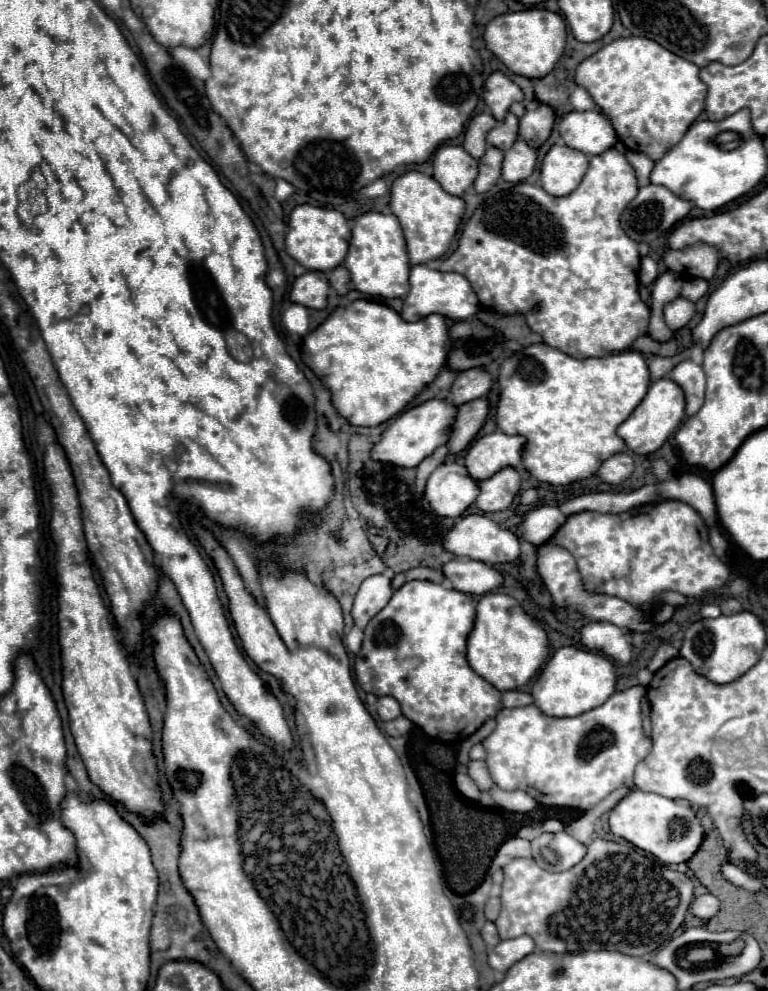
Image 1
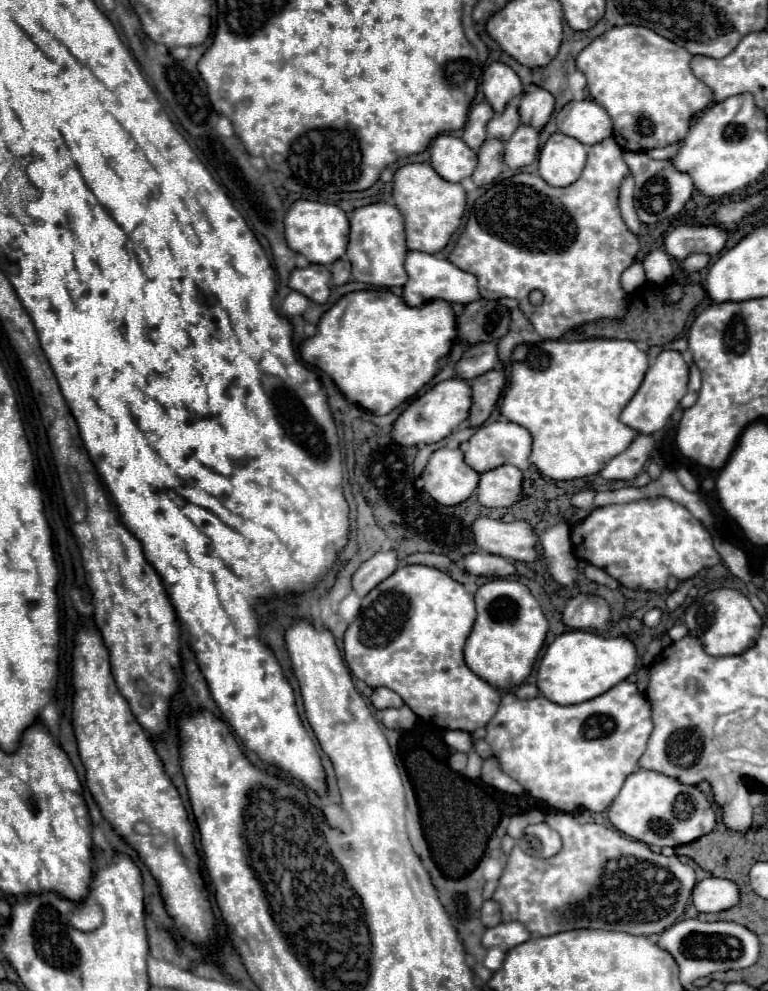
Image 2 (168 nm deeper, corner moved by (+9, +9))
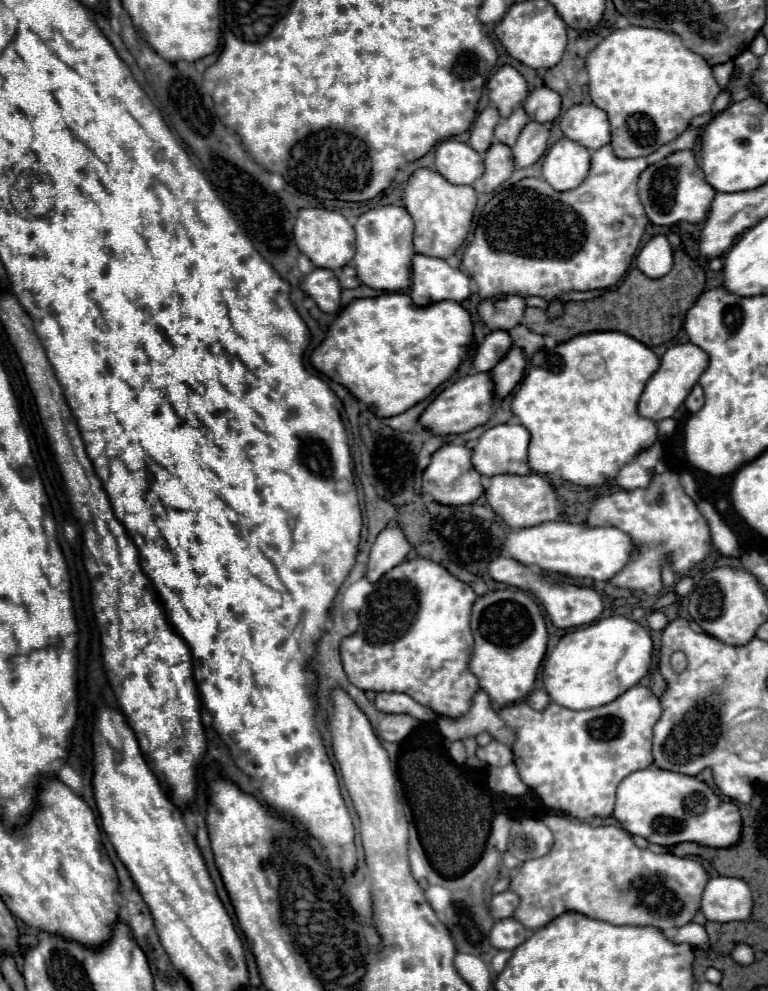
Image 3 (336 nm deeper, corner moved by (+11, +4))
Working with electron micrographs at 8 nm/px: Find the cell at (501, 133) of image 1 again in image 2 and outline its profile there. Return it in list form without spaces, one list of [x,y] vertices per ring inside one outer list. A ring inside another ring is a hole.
[[[507,105],[505,111],[501,115],[495,115],[489,123],[487,123],[487,133],[495,139],[501,139],[501,141],[507,141],[513,131],[519,127],[519,113],[517,113],[517,107],[513,105]]]

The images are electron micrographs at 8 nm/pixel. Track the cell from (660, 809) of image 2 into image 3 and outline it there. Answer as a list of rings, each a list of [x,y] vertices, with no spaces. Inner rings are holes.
[[[649,766],[645,770],[637,770],[631,776],[627,776],[617,790],[617,802],[613,816],[621,822],[621,826],[629,834],[643,836],[645,840],[661,846],[675,846],[681,842],[697,842],[701,846],[713,846],[713,848],[729,848],[739,842],[741,838],[741,814],[735,802],[723,802],[703,780],[671,770],[663,770],[657,766]]]

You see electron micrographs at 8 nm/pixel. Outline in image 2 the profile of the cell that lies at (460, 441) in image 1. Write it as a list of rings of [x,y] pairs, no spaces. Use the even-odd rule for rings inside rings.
[[[499,369],[487,371],[479,377],[475,377],[471,381],[471,409],[469,409],[469,417],[467,417],[467,425],[469,427],[479,427],[489,413],[493,411],[499,393],[505,385],[505,375]]]

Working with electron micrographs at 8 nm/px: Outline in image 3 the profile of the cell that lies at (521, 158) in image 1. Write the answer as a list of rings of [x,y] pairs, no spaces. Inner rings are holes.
[[[529,122],[523,128],[521,136],[517,138],[517,144],[513,146],[513,156],[515,156],[517,166],[525,168],[525,166],[535,164],[545,152],[547,140],[549,140],[549,124]]]

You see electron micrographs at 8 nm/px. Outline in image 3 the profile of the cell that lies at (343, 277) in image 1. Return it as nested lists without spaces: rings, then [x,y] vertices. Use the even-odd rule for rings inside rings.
[[[347,264],[345,268],[341,268],[337,272],[337,276],[339,276],[339,282],[341,282],[343,288],[357,288],[361,284],[359,278],[357,278],[357,272],[353,268],[353,264]]]

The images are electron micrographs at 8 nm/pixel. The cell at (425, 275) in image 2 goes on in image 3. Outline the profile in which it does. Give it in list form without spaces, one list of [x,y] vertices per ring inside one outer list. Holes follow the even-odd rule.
[[[415,254],[411,298],[417,306],[427,306],[441,300],[463,302],[471,294],[469,276],[451,268],[443,258]]]

